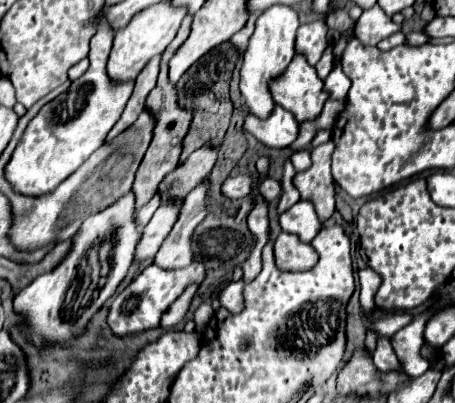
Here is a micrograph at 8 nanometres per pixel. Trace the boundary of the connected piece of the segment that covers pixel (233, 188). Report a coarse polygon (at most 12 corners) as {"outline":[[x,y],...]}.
{"outline":[[230,176],[222,184],[226,198],[244,198],[254,190],[252,176]]}

